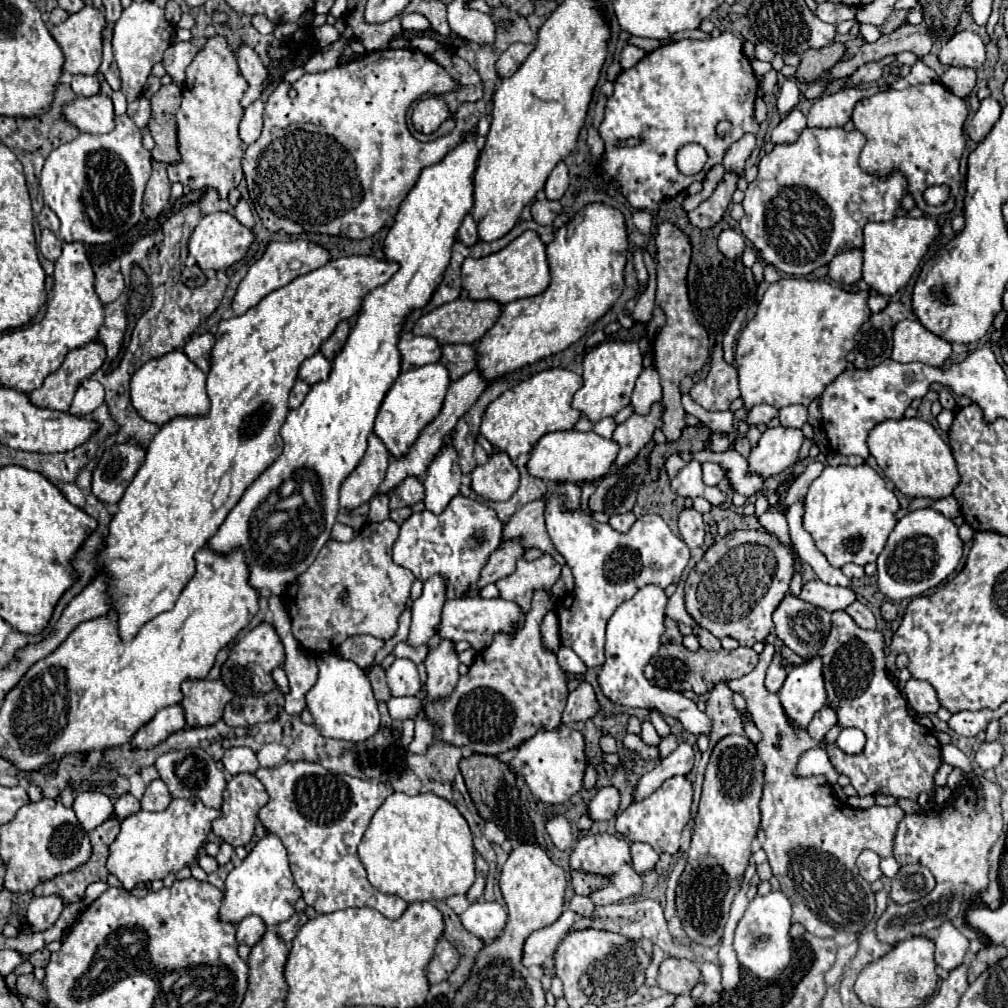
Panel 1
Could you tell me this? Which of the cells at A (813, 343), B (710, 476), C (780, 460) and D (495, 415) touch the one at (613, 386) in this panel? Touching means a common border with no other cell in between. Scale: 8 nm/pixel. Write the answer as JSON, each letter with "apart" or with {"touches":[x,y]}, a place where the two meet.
{"A":"apart","B":"apart","C":"apart","D":{"touches":[573,397]}}

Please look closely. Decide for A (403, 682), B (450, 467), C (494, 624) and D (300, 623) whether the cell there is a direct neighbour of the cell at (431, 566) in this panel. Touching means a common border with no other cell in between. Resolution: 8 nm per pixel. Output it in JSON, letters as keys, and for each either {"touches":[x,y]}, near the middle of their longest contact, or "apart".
{"A":"apart","B":{"touches":[444,508]},"C":{"touches":[462,596]},"D":{"touches":[396,562]}}

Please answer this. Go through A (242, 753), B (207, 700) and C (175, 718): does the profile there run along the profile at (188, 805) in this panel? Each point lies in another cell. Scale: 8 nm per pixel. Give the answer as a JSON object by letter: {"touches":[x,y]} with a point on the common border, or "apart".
{"A":"apart","B":"apart","C":"apart"}

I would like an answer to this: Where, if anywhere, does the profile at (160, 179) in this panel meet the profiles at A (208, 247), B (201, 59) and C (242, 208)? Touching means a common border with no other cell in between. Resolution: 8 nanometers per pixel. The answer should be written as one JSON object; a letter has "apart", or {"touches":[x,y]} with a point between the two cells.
{"A":"apart","B":{"touches":[167,174]},"C":"apart"}

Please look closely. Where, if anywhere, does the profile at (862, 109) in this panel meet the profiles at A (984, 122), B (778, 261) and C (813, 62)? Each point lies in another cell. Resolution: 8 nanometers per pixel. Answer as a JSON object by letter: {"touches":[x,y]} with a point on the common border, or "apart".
{"A":{"touches":[967,123]},"B":{"touches":[875,173]},"C":"apart"}

